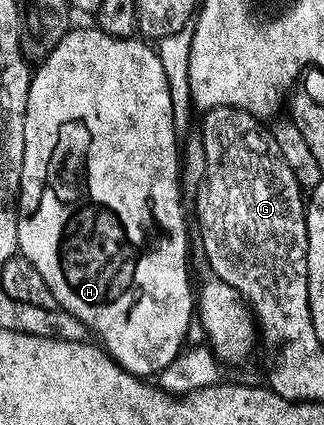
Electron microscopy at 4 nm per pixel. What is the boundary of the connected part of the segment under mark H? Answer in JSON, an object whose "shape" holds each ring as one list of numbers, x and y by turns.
{"shape":[[98,28,91,29,69,29,54,52,50,52,50,56,46,56,31,75,24,117,22,180,16,212,18,250,34,264,34,268,38,268,42,280,46,280,46,288,54,292,57,307,78,316,78,320,86,324,95,337,97,334,103,349,115,362,131,374,156,376,185,349,184,337,188,334,188,325,194,322,194,282,192,286,188,279,188,230,184,224,186,207,182,201,182,150,178,142,176,146,178,135,174,128,174,108,170,104,170,84,166,84,162,60,147,41,136,36,115,38]]}

